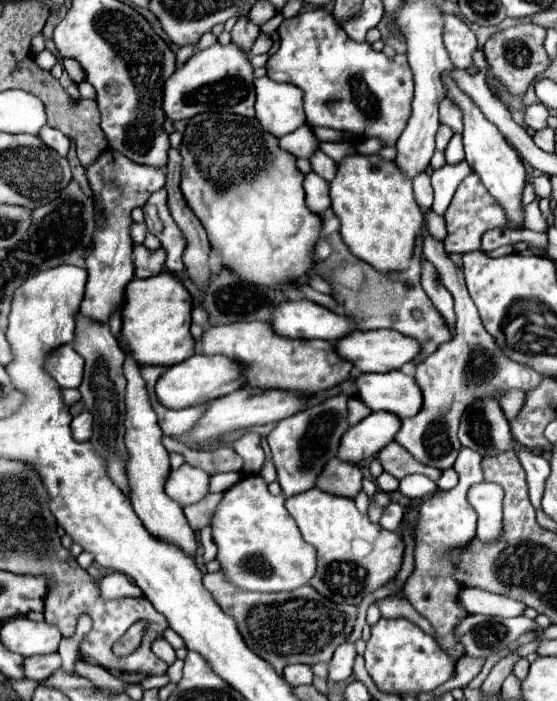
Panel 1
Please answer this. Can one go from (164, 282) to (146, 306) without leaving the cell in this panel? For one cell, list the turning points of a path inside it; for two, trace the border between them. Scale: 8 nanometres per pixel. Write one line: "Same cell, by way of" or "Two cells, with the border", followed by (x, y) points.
Same cell, by way of (155, 293)

